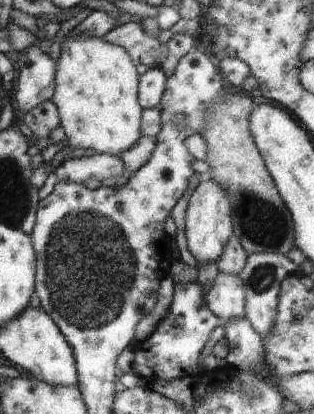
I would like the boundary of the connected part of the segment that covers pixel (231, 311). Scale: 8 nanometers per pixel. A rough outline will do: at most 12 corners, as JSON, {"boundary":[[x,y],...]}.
{"boundary":[[219,271],[205,299],[220,320],[246,317],[239,275]]}

